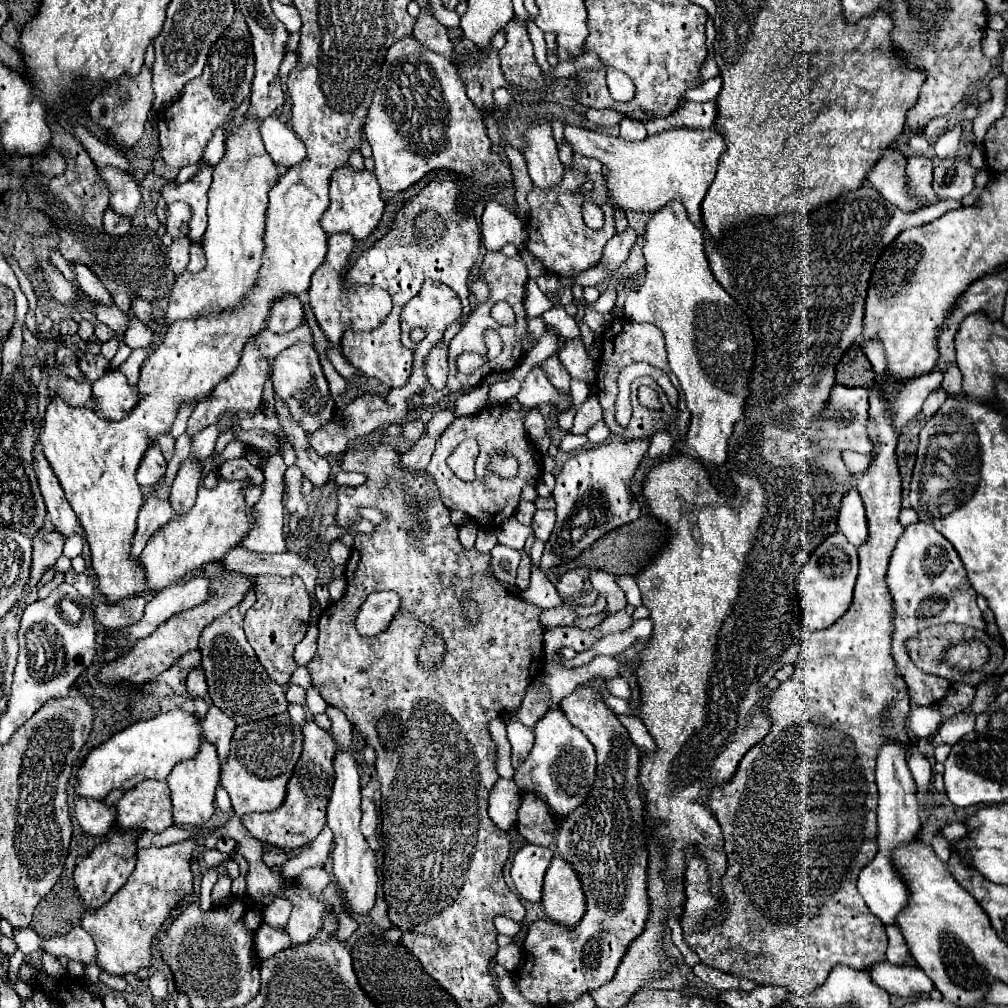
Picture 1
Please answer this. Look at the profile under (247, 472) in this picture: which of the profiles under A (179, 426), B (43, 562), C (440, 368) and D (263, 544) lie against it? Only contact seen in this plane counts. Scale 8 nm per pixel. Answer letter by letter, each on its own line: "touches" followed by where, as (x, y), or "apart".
A: apart
B: apart
C: apart
D: touches (263, 476)

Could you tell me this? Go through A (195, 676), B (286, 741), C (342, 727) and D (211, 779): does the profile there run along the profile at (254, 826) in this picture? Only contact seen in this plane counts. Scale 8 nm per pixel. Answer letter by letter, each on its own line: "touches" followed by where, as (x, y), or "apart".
A: apart
B: touches (286, 783)
C: touches (333, 738)
D: apart

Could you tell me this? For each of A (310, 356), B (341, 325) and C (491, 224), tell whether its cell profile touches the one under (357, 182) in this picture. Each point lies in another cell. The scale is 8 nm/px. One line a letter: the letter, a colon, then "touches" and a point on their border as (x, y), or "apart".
A: apart
B: touches (344, 234)
C: apart

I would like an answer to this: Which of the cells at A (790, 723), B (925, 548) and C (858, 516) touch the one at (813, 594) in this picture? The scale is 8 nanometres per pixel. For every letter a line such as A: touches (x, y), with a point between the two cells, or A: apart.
A: touches (852, 596)
B: apart
C: touches (847, 538)

